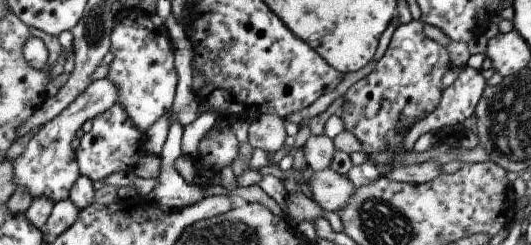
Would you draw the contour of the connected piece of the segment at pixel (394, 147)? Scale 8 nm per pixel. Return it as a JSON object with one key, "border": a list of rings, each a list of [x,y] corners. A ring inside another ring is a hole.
{"border":[[[411,20],[407,24],[400,23],[393,32],[388,48],[376,63],[374,70],[350,86],[343,95],[344,104],[341,118],[345,129],[356,136],[361,145],[360,152],[368,155],[368,161],[377,167],[379,173],[383,171],[387,173],[394,169],[393,163],[396,157],[407,152],[402,147],[404,137],[417,121],[424,119],[437,109],[442,92],[446,89],[442,84],[442,77],[446,71],[454,67],[446,46],[428,38],[424,34],[423,24],[422,20]]]}

